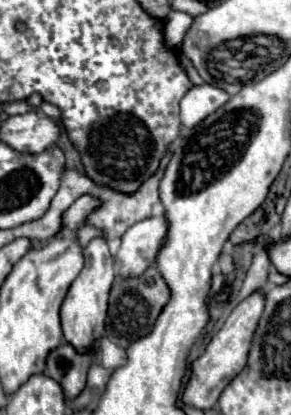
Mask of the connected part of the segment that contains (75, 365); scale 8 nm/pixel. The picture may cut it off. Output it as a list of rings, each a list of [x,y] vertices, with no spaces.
[[[62,341],[62,345],[48,355],[44,373],[62,385],[66,399],[72,399],[86,385],[86,371],[92,357],[94,351],[90,351],[88,355],[78,355],[76,349],[72,349],[72,345]]]

